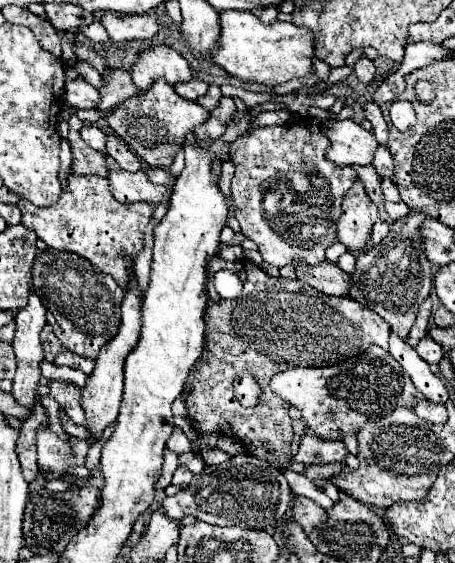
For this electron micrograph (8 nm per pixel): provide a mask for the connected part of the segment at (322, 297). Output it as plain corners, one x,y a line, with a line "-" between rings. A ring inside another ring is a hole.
215,256
207,266
207,278
209,300
203,316
205,350
189,392
183,398
187,418
197,434
209,436
217,432
231,436
239,440
249,454
259,460
273,462
271,464
275,468
283,470
291,462
289,448
294,433
289,404
269,390
271,378
277,372
295,366
329,366
343,362
371,344
387,348
389,324
377,312
351,298
321,294
301,280
273,278
247,258
229,262
-
223,268
235,272
243,282
243,292
235,300
223,300
213,288
213,274
-
245,370
251,370
257,376
263,390
261,404
257,408
243,408
233,396
231,384
235,376
-
267,449
271,455
267,455

